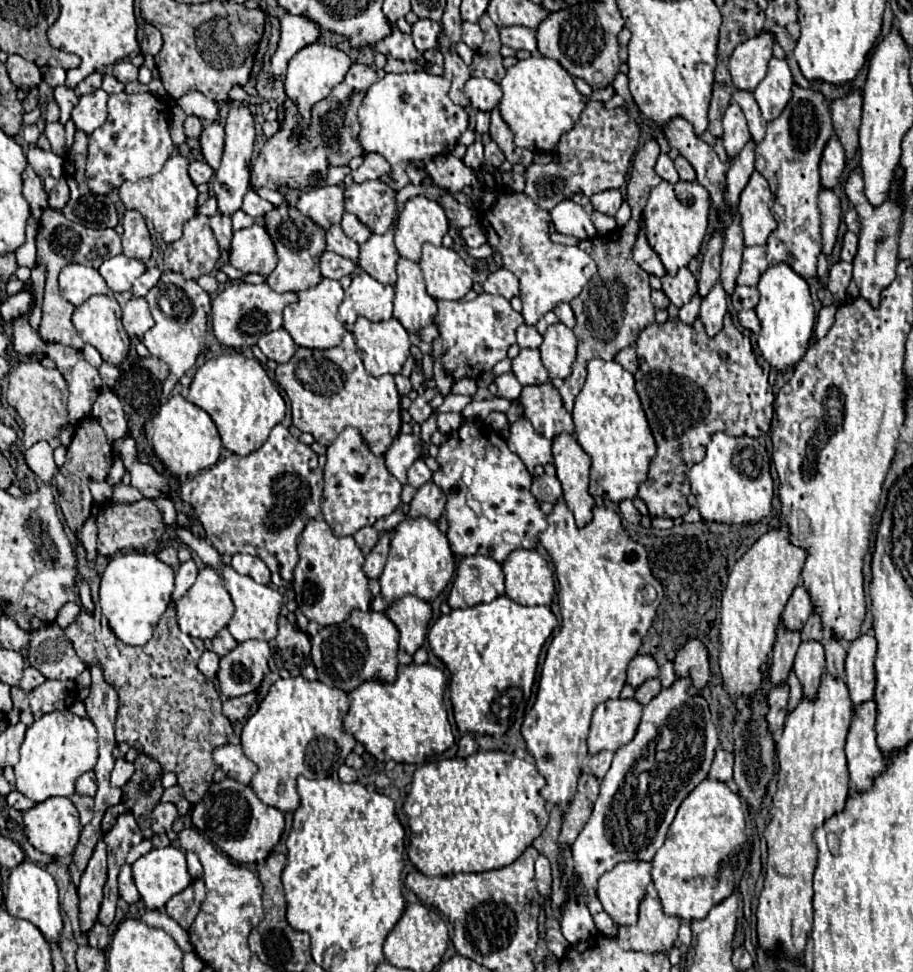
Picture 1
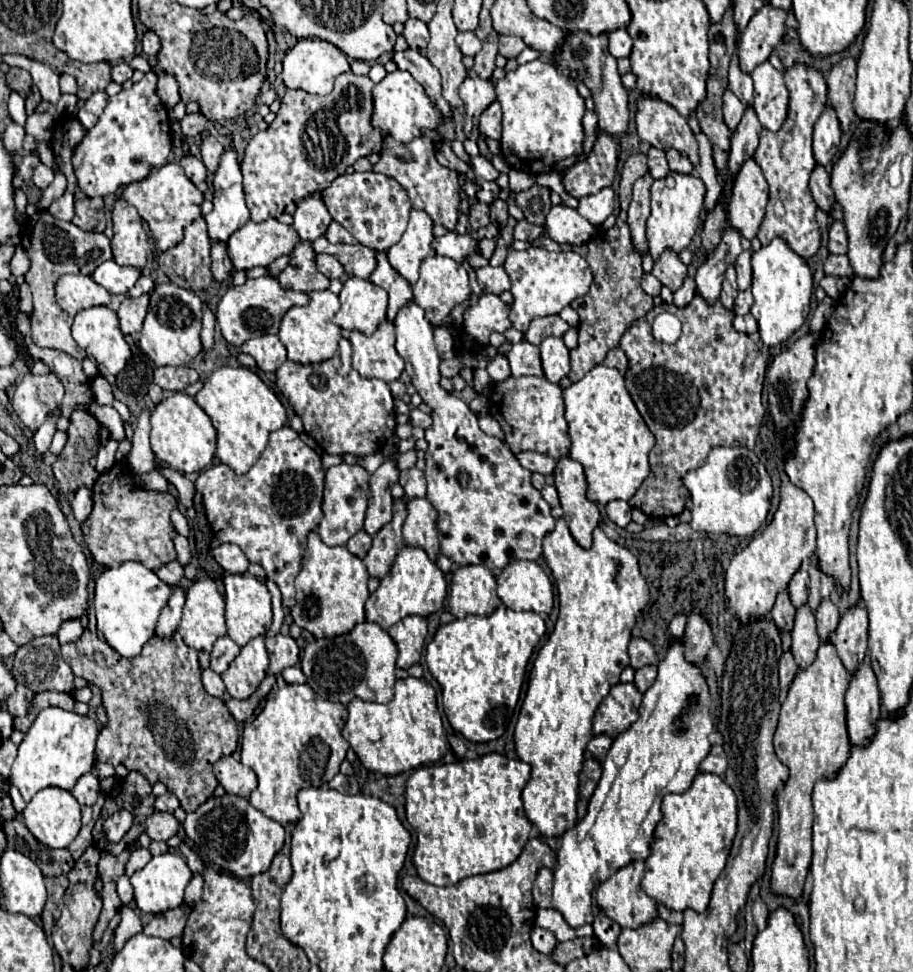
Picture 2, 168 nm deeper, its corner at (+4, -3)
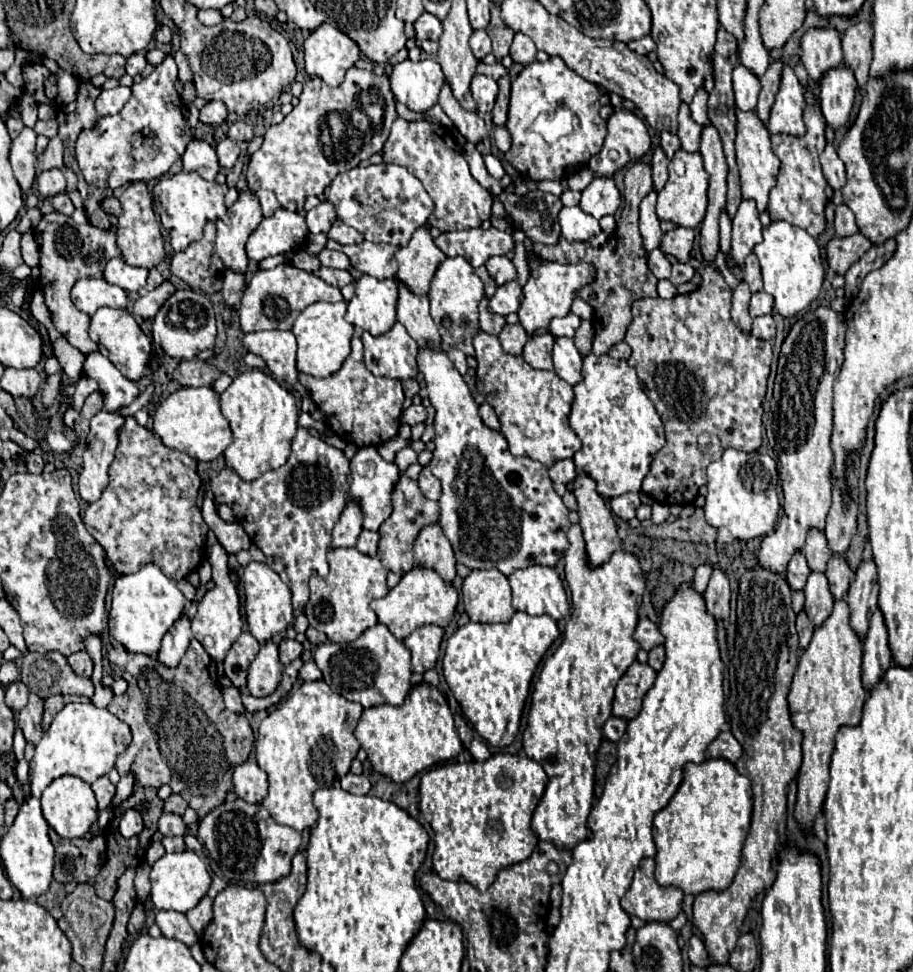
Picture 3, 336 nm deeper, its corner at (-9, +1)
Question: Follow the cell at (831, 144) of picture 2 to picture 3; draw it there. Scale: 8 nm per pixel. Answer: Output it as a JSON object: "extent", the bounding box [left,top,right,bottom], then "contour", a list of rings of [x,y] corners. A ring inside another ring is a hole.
{"extent":[821,65,857,131],"contour":[[[845,65],[825,73],[821,81],[821,111],[827,125],[837,131],[849,123],[853,99],[857,93],[857,81]]]}

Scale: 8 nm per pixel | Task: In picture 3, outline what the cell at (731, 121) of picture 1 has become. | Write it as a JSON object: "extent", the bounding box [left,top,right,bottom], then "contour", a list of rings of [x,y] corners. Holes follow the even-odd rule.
{"extent":[733,65,761,111],"contour":[[[737,65],[733,71],[733,91],[735,91],[737,109],[753,111],[757,107],[757,95],[761,91],[759,79],[743,65]]]}

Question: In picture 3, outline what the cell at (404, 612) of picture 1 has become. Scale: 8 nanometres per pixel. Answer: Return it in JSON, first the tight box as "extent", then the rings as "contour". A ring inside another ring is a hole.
{"extent":[403,625,443,673],"contour":[[[423,625],[417,627],[411,635],[403,639],[403,643],[411,651],[411,665],[415,673],[425,673],[427,669],[433,669],[439,657],[443,639],[443,629],[439,625]]]}

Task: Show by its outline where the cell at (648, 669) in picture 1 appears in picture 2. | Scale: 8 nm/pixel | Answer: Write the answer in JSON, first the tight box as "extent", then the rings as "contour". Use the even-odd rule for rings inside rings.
{"extent":[628,637,658,669],"contour":[[[632,637],[630,639],[628,655],[630,655],[630,667],[632,669],[640,669],[642,665],[650,665],[650,663],[658,661],[652,643],[642,639],[642,637]]]}

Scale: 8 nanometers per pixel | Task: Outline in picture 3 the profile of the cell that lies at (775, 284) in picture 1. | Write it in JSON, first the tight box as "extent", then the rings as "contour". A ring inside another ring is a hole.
{"extent":[753,221,825,319],"contour":[[[773,221],[767,229],[763,229],[763,241],[755,245],[753,251],[761,263],[765,291],[775,299],[773,313],[791,319],[817,299],[823,287],[825,269],[819,247],[805,229],[785,221]]]}

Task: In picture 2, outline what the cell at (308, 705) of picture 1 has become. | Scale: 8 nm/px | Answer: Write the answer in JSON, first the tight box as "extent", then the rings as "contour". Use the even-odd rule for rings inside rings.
{"extent":[242,685,350,825],"contour":[[[310,685],[282,687],[266,701],[260,715],[244,727],[242,763],[258,777],[258,787],[248,801],[280,825],[296,823],[300,819],[296,793],[304,787],[320,787],[340,771],[340,763],[350,749],[350,743],[342,737],[346,717],[348,711],[342,703],[320,699]]]}

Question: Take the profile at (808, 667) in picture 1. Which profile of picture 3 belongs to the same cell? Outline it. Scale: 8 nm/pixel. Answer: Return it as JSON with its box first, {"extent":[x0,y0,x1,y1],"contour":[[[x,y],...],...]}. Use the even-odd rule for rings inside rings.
{"extent":[805,573,835,629],"contour":[[[811,573],[805,587],[805,613],[815,629],[819,629],[819,625],[823,625],[823,621],[831,615],[833,605],[835,601],[829,591],[827,577],[823,573]]]}

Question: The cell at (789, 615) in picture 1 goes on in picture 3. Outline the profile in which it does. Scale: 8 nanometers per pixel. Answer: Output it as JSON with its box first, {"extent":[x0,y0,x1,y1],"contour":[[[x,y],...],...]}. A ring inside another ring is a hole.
{"extent":[803,529,831,573],"contour":[[[811,529],[809,535],[807,535],[807,543],[805,543],[803,553],[805,553],[805,557],[807,557],[807,565],[809,565],[811,571],[825,573],[827,561],[831,559],[831,551],[827,549],[825,533],[821,533],[821,531],[817,531],[817,529]]]}

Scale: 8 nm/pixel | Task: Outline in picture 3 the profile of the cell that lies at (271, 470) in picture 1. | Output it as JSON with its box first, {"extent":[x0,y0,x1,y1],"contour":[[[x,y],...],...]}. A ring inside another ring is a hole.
{"extent":[209,427,349,609],"contour":[[[305,427],[297,429],[295,439],[291,441],[291,457],[285,465],[281,465],[275,471],[263,473],[255,481],[243,481],[231,467],[225,467],[215,479],[211,479],[209,487],[215,495],[217,503],[225,503],[231,507],[237,523],[245,529],[245,533],[251,537],[251,541],[265,553],[267,565],[279,573],[279,577],[287,583],[293,595],[293,609],[303,609],[309,599],[309,587],[307,581],[311,573],[319,573],[325,577],[329,573],[327,565],[327,549],[331,541],[333,525],[337,523],[347,497],[349,497],[349,459],[343,455],[343,451],[327,445],[323,439],[313,437]]]}

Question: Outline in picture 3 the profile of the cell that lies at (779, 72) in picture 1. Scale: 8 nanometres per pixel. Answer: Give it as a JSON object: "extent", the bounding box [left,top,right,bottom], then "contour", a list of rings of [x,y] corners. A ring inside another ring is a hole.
{"extent":[769,65,805,135],"contour":[[[789,65],[783,67],[783,77],[779,91],[775,95],[775,103],[769,117],[771,133],[787,133],[787,135],[803,135],[803,109],[805,109],[805,89],[795,77]]]}

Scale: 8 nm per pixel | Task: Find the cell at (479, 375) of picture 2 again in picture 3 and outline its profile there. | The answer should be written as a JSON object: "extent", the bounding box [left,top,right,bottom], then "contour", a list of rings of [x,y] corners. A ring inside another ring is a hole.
{"extent":[429,257,483,357],"contour":[[[447,257],[439,269],[435,271],[435,277],[431,281],[429,299],[431,299],[431,317],[439,329],[443,345],[457,345],[465,355],[475,357],[473,349],[473,337],[479,331],[477,321],[477,305],[483,299],[483,283],[475,275],[475,269],[465,257]]]}

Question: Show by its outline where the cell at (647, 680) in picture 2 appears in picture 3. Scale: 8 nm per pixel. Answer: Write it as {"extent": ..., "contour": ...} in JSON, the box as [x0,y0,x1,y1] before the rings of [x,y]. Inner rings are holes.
{"extent":[649,645,665,671],"contour":[[[659,645],[659,647],[655,647],[655,649],[649,651],[649,665],[651,665],[655,671],[659,671],[659,669],[663,667],[663,663],[665,663],[665,647]]]}

